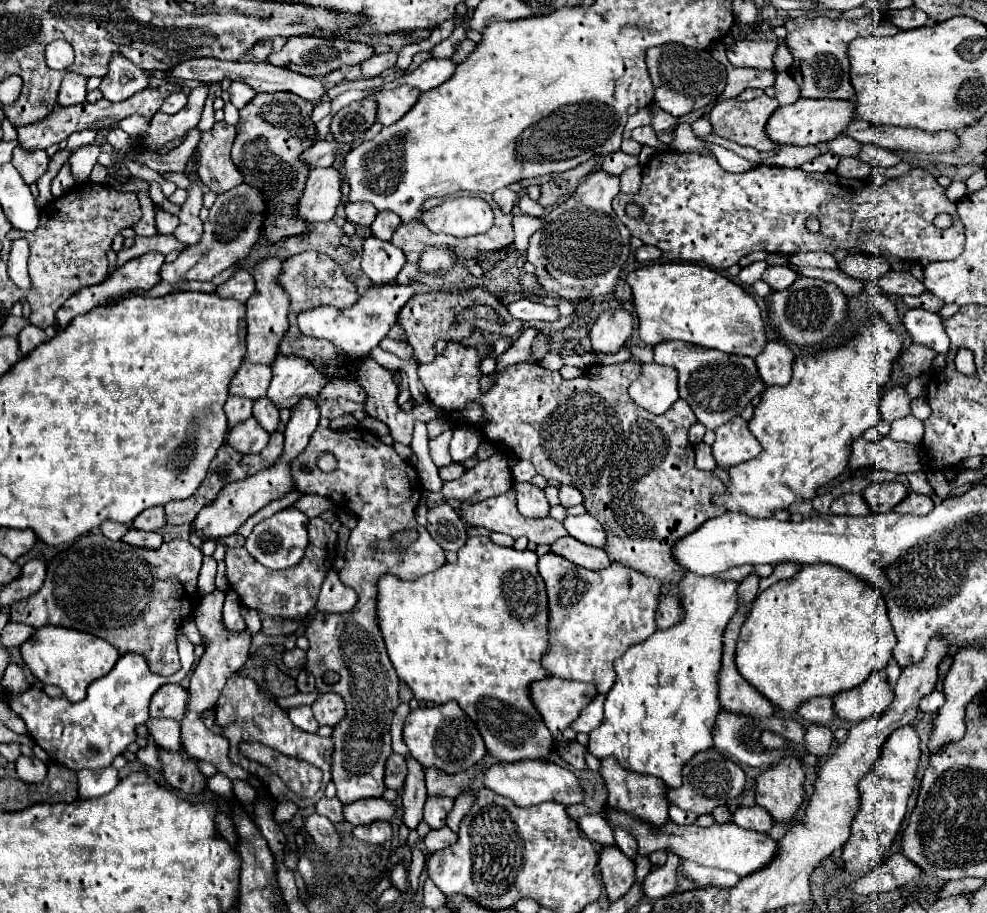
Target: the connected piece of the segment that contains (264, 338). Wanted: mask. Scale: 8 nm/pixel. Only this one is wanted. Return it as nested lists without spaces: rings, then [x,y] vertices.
[[[265,258],[253,268],[255,278],[255,294],[245,302],[247,308],[247,356],[245,360],[255,364],[271,364],[279,352],[279,340],[283,338],[285,330],[289,328],[287,310],[289,310],[289,296],[279,284],[281,276],[281,260]]]

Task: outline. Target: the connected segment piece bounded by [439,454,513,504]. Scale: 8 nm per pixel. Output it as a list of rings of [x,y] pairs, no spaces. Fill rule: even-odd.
[[[493,454],[491,458],[477,462],[475,468],[465,470],[459,480],[445,482],[439,496],[477,504],[481,500],[505,494],[511,488],[511,482],[513,476],[509,474],[505,454]]]

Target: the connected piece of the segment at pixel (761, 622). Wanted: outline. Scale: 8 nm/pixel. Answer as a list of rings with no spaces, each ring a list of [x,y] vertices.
[[[813,564],[755,598],[737,640],[735,662],[747,682],[791,714],[807,698],[859,686],[873,670],[889,664],[893,648],[895,632],[881,594],[843,568]]]

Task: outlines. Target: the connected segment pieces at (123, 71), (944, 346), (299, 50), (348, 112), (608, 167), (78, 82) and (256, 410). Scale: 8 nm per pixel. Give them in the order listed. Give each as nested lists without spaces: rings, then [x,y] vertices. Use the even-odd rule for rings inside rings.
[[[115,52],[109,62],[109,72],[103,78],[99,90],[103,92],[103,98],[111,102],[127,100],[129,96],[145,90],[149,86],[149,74],[141,68],[137,68],[129,58]]]
[[[911,308],[903,316],[903,324],[915,344],[933,348],[937,354],[947,354],[949,336],[943,330],[941,316],[923,308]]]
[[[291,36],[287,44],[279,50],[269,54],[269,64],[277,68],[289,68],[291,72],[311,76],[311,78],[323,78],[329,72],[343,68],[343,66],[355,66],[363,64],[367,58],[373,56],[373,48],[367,44],[355,44],[355,42],[341,42],[341,40],[325,40],[325,38],[313,38],[313,36]]]
[[[365,98],[341,108],[331,122],[331,134],[335,142],[355,142],[375,124],[375,100]]]
[[[615,152],[611,156],[605,156],[601,166],[603,166],[605,172],[609,172],[613,176],[619,176],[619,174],[623,174],[627,168],[631,168],[635,164],[639,164],[639,160],[635,156],[629,156],[629,154],[623,154],[623,152]]]
[[[67,72],[59,88],[59,98],[57,98],[59,106],[73,106],[73,104],[85,102],[85,94],[87,94],[85,84],[87,84],[87,78]]]
[[[263,396],[253,404],[253,418],[267,432],[275,432],[279,426],[279,408],[275,408],[275,404],[267,396]]]

